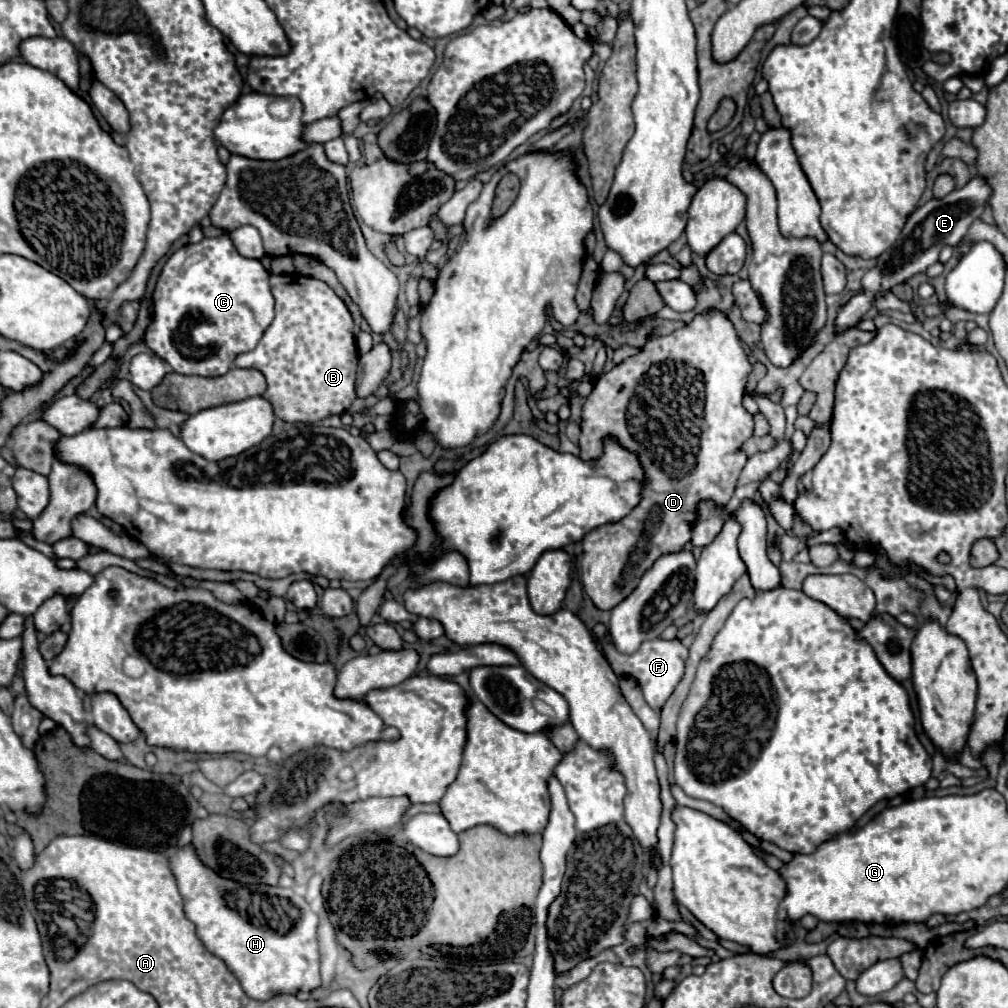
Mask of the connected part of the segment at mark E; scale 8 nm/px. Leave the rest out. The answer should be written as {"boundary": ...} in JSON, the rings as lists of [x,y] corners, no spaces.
{"boundary":[[[981,175],[971,177],[961,189],[953,189],[947,197],[943,199],[929,199],[925,205],[915,209],[911,217],[907,219],[899,239],[877,257],[877,265],[869,269],[863,277],[863,287],[859,293],[855,293],[837,313],[835,317],[835,333],[843,333],[851,327],[857,327],[863,315],[873,307],[877,297],[883,297],[885,293],[891,291],[891,287],[905,283],[907,279],[925,273],[929,265],[939,261],[941,247],[955,247],[961,243],[961,239],[967,235],[967,227],[975,223],[975,219],[981,219],[985,207],[989,205],[991,199],[991,185],[987,179]]]}

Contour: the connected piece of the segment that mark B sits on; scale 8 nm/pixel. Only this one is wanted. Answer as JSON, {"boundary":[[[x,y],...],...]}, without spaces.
{"boundary":[[[301,273],[271,275],[271,293],[275,297],[275,319],[265,329],[257,347],[235,359],[235,367],[257,369],[265,375],[267,391],[263,397],[273,405],[275,415],[287,423],[315,423],[329,415],[345,413],[357,399],[355,371],[359,359],[357,343],[351,333],[353,323],[349,309],[327,283],[315,277],[305,277]]]}

